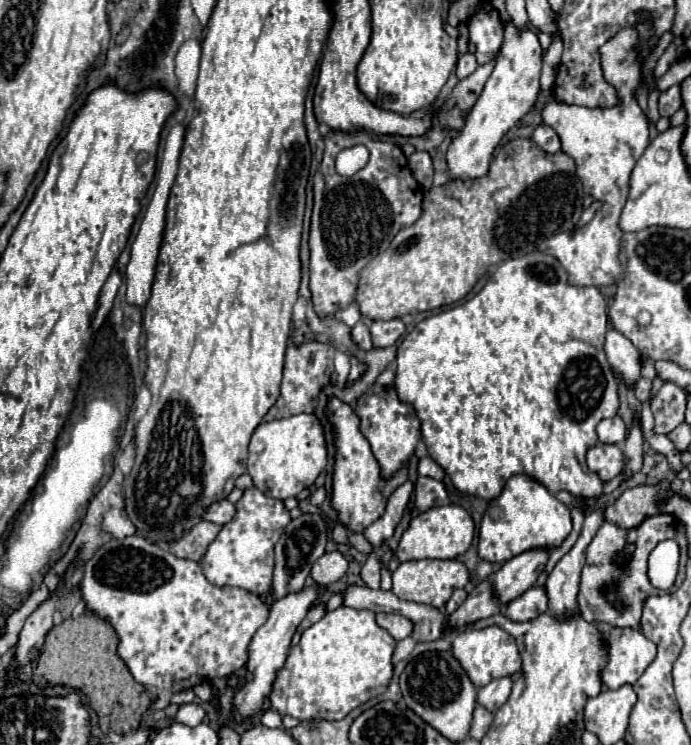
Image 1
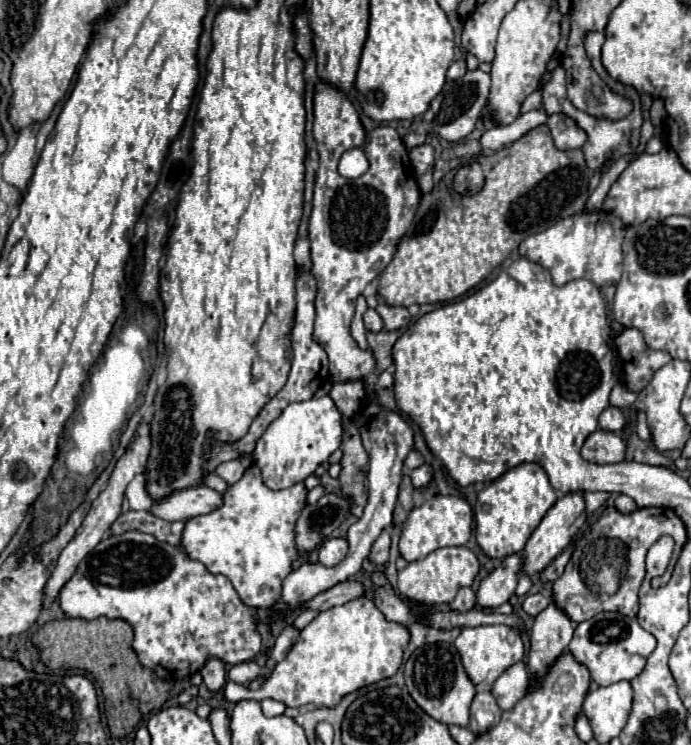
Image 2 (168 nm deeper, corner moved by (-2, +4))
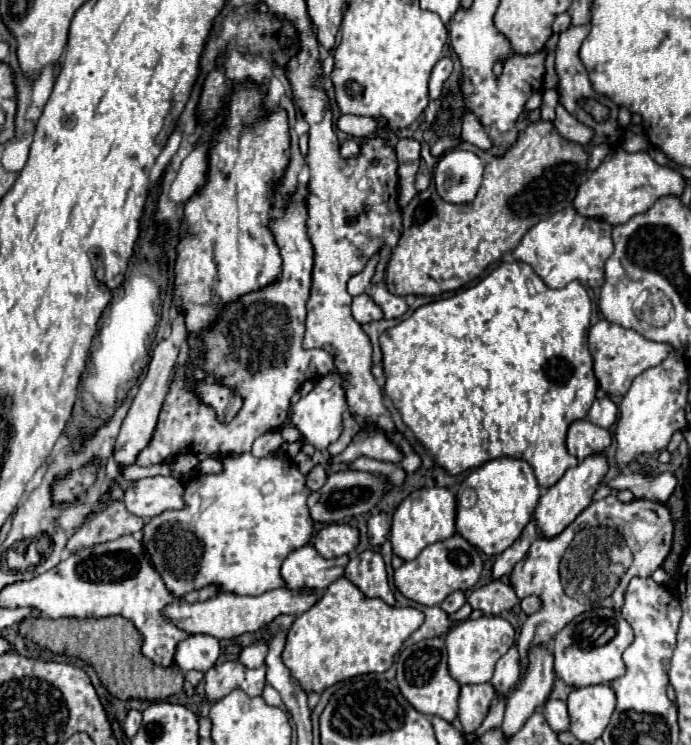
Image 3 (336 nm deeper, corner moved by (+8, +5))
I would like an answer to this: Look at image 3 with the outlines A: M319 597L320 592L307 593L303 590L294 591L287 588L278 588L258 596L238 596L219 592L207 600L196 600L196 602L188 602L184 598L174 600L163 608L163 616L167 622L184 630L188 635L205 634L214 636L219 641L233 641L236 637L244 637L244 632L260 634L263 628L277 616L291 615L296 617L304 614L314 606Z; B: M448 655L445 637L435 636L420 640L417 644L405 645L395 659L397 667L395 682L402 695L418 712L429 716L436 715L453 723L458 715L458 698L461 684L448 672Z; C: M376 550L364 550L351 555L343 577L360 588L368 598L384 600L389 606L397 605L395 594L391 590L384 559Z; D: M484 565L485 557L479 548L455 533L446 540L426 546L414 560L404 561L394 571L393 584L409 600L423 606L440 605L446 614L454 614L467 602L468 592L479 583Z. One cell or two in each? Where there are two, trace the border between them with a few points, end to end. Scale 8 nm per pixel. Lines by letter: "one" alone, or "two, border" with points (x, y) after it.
A: one
B: one
C: one
D: two, border (466, 594), (460, 590), (452, 591), (438, 604)

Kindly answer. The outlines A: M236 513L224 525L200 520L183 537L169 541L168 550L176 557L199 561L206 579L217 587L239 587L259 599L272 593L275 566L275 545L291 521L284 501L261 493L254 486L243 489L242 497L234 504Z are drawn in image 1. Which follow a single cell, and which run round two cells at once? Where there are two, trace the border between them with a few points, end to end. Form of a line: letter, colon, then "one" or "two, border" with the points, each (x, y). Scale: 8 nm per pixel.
A: two, border (221, 526), (215, 537), (207, 545), (199, 561)

